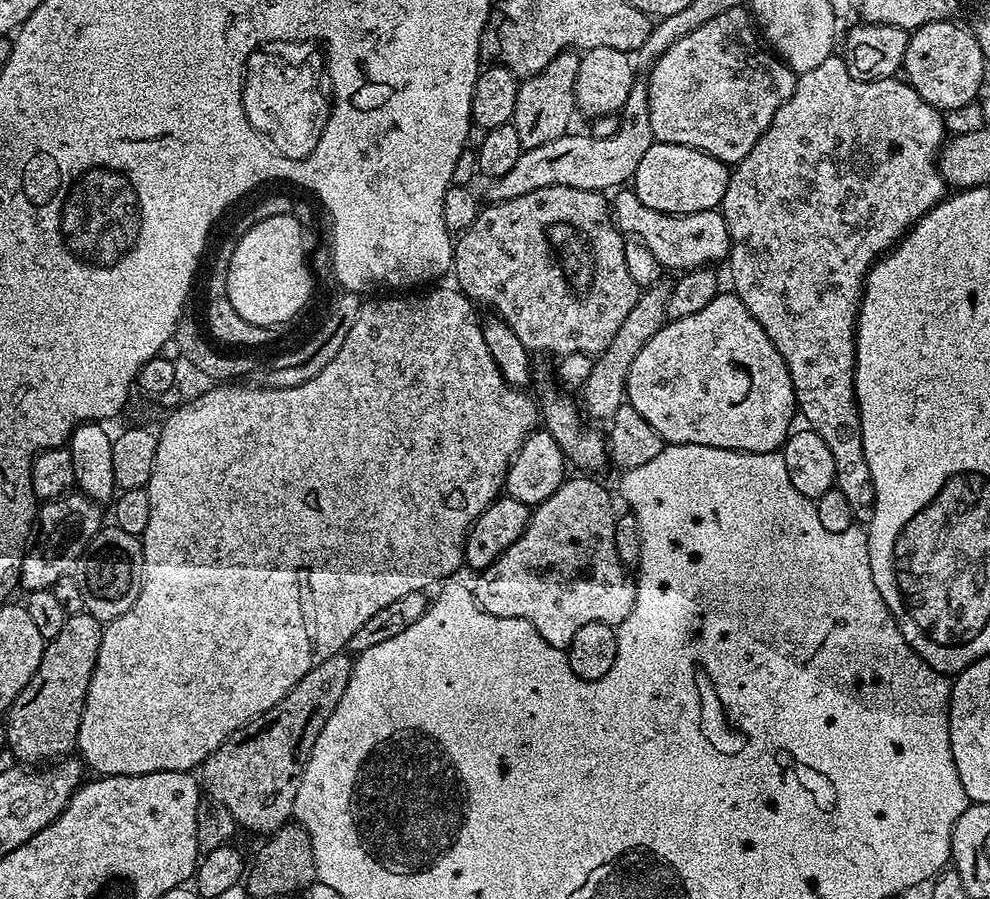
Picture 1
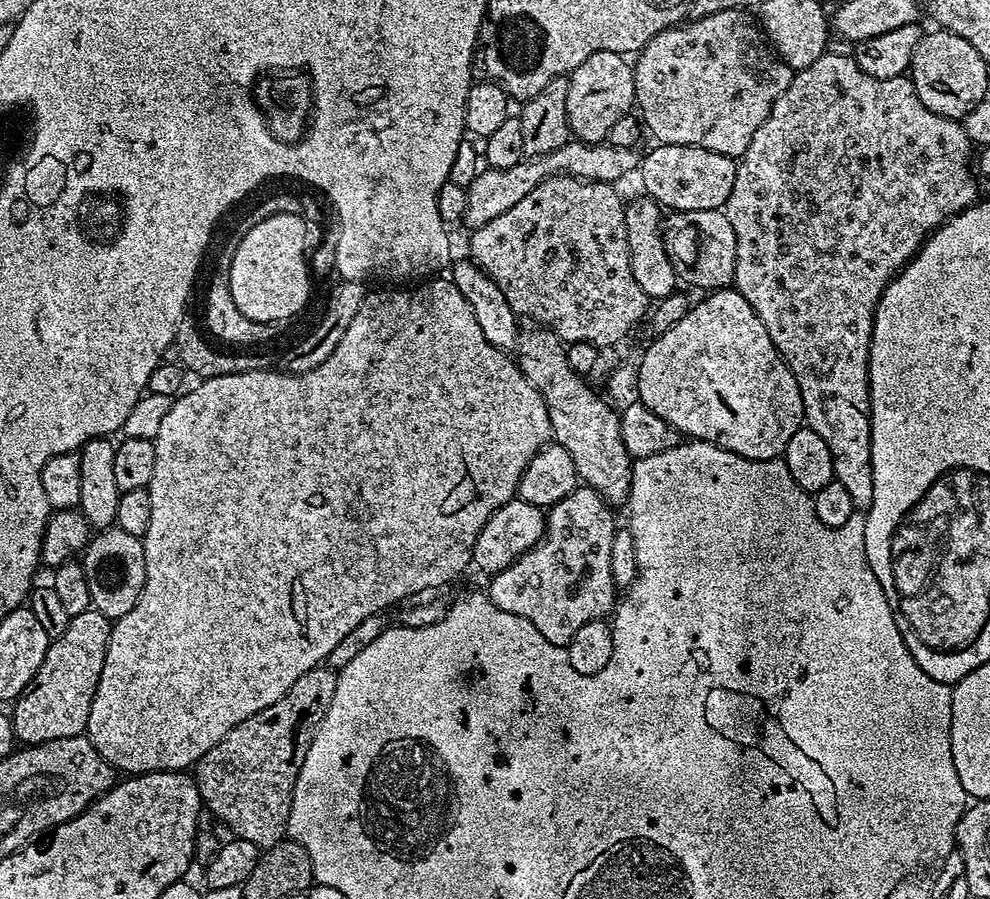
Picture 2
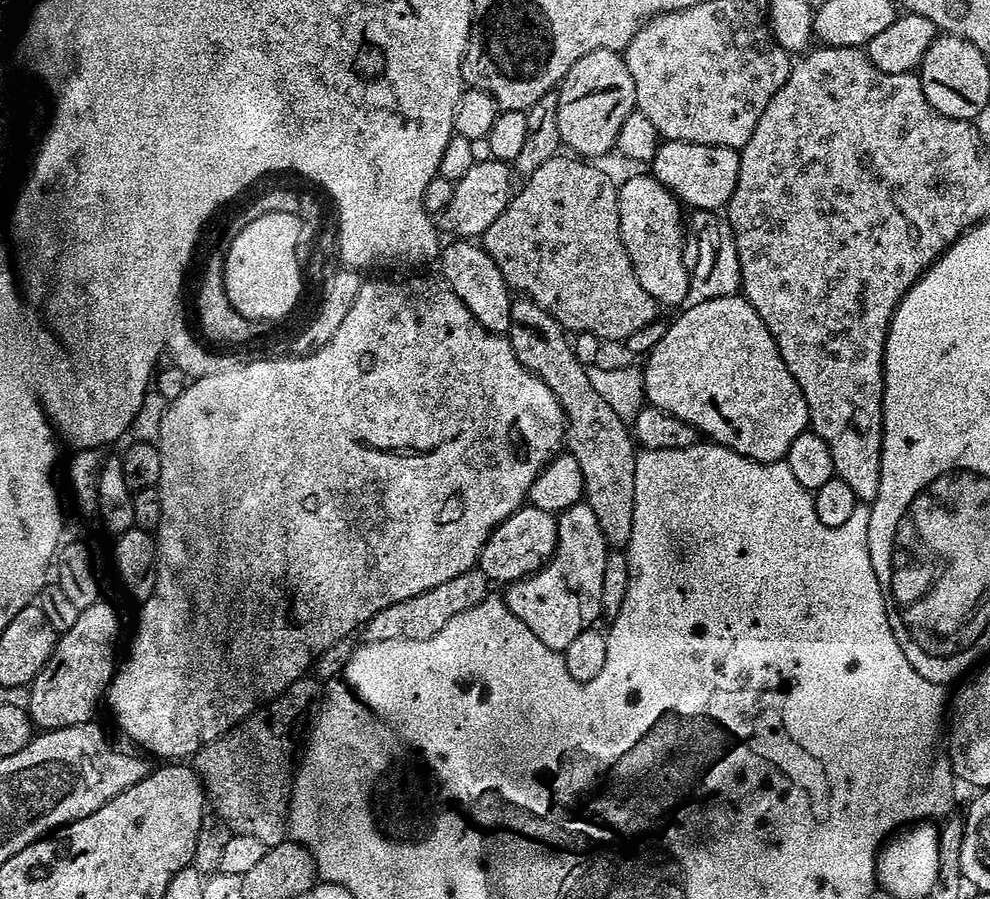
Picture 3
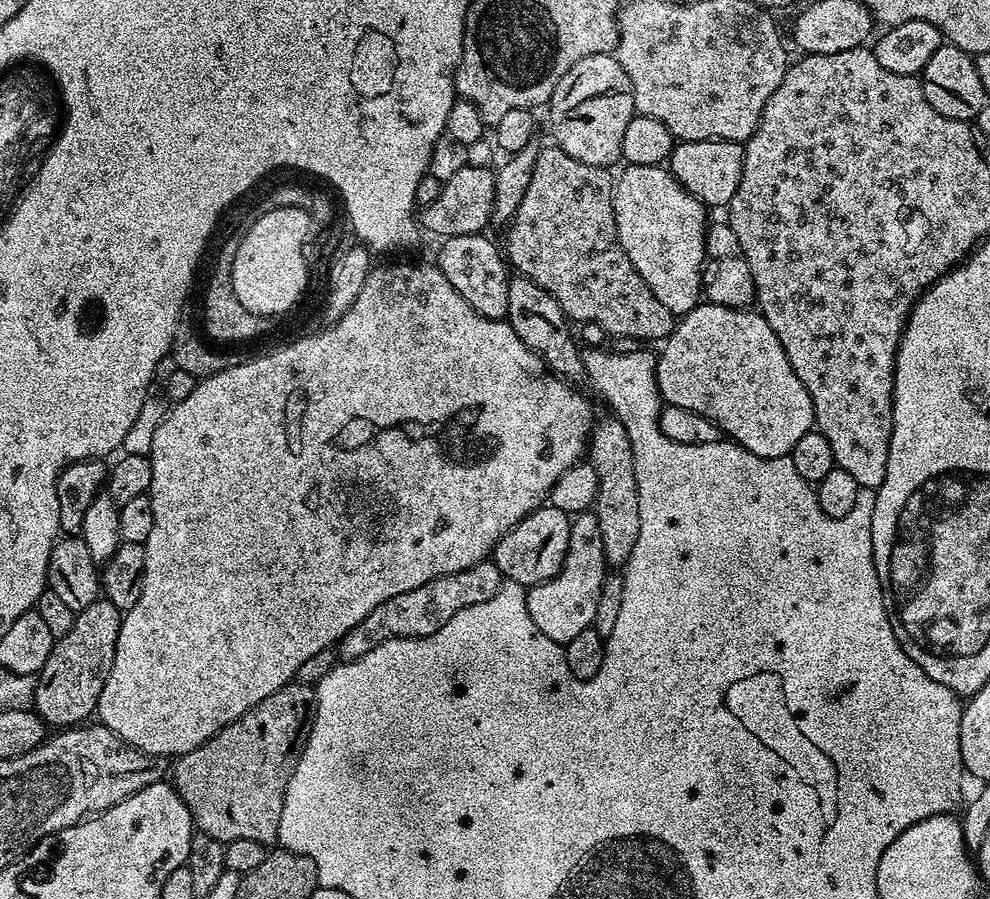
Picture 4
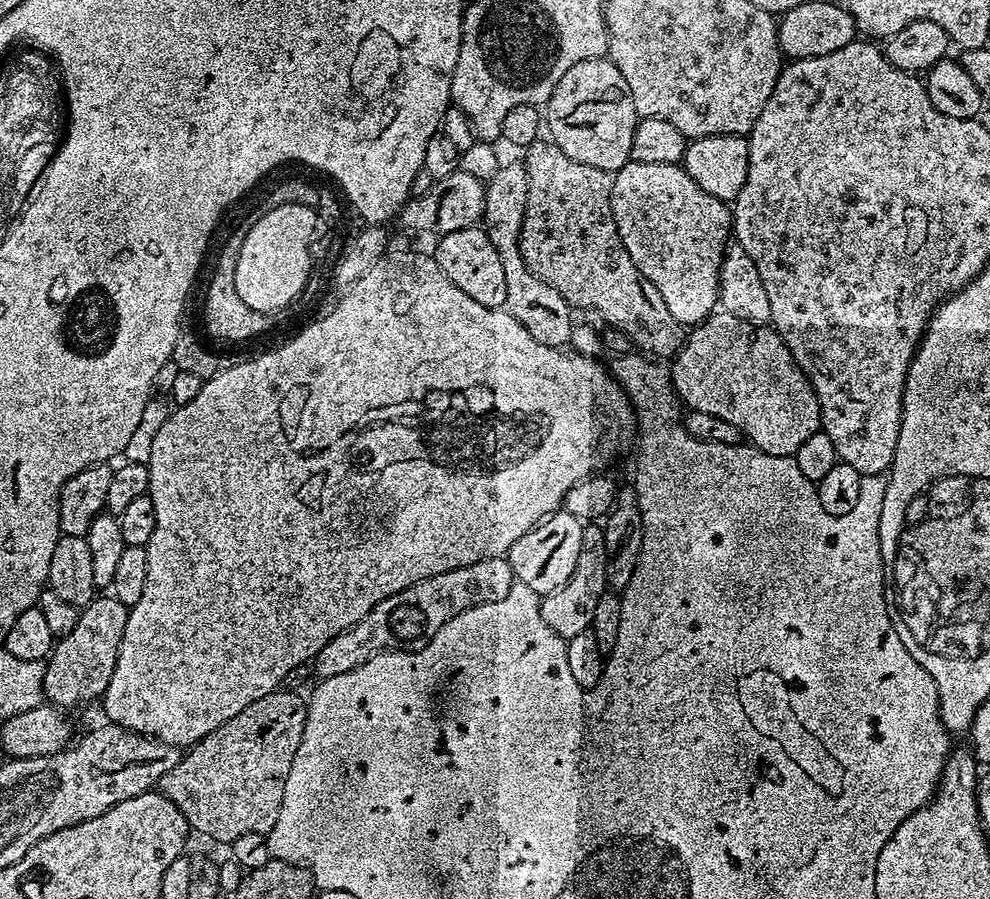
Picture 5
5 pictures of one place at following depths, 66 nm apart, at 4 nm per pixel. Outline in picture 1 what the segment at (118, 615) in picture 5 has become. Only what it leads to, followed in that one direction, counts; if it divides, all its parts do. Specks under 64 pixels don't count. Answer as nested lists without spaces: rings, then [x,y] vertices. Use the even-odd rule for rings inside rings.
[[[73,612],[62,631],[44,645],[42,662],[30,682],[14,698],[6,713],[8,748],[24,766],[55,762],[73,751],[82,722],[84,699],[90,690],[90,678],[98,662],[98,646],[104,633],[101,621],[89,612]],[[43,760],[48,760],[44,761]]]

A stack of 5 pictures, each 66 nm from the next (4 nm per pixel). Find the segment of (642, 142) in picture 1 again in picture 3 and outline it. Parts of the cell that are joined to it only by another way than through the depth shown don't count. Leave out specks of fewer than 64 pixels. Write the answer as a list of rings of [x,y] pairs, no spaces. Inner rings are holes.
[[[489,159],[472,163],[466,174],[453,183],[448,202],[438,216],[439,227],[443,231],[445,228],[452,238],[483,237],[484,231],[504,213],[514,195],[512,176],[513,169],[503,160]]]

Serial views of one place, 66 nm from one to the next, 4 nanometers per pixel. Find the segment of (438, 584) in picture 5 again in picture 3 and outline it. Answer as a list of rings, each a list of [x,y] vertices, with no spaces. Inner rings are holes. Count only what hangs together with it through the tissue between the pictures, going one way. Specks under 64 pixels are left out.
[[[479,567],[471,568],[458,574],[457,577],[450,578],[449,581],[442,582],[433,588],[420,594],[414,594],[410,597],[404,597],[378,610],[378,614],[371,616],[363,629],[365,641],[385,640],[386,638],[426,638],[438,634],[442,626],[451,616],[457,616],[459,612],[466,611],[467,608],[473,608],[489,599],[490,581],[488,575]]]

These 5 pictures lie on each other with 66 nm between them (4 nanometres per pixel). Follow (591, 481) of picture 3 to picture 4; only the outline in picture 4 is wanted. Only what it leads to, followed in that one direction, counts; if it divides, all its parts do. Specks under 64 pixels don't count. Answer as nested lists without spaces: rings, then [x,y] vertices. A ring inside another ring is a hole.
[[[516,274],[508,282],[508,315],[506,323],[518,334],[518,338],[530,349],[539,352],[545,365],[561,378],[580,376],[584,371],[581,349],[576,349],[572,341],[569,321],[558,302],[546,290],[542,290],[533,280]],[[619,426],[613,428],[597,427],[590,437],[590,463],[598,478],[598,490],[596,491],[596,503],[594,511],[598,518],[598,530],[602,530],[602,550],[604,559],[613,569],[620,570],[625,567],[634,550],[634,542],[638,542],[638,486],[634,478],[634,458],[632,447],[628,441],[626,430]]]

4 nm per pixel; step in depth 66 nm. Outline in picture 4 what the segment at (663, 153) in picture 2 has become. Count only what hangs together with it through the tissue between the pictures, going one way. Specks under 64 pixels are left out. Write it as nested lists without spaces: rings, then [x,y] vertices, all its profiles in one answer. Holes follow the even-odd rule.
[[[682,140],[673,147],[666,164],[676,181],[687,192],[694,194],[694,198],[698,198],[709,209],[723,209],[734,198],[734,190],[738,190],[738,182],[742,182],[744,144],[734,140]]]

